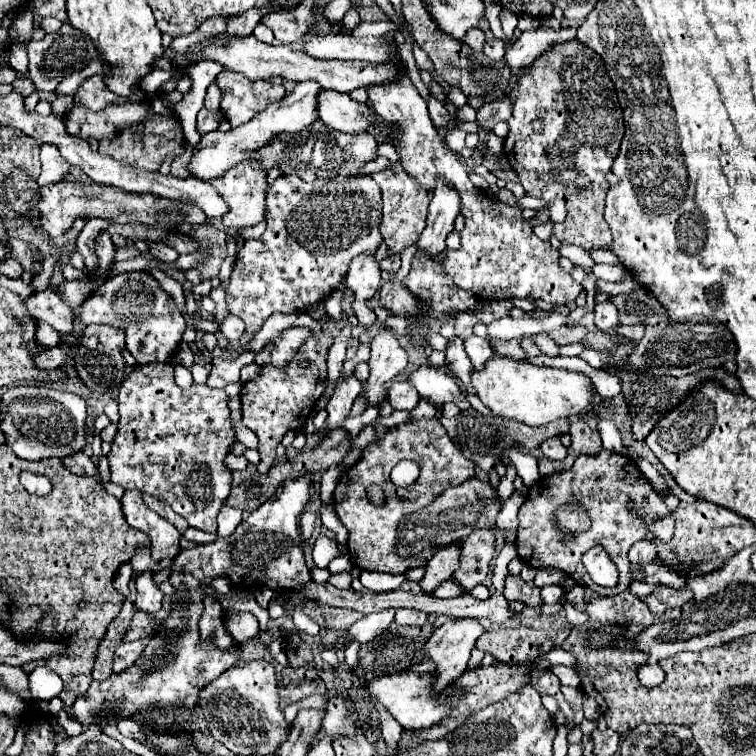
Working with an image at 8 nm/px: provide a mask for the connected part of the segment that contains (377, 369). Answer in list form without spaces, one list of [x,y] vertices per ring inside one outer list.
[[[376,336],[368,360],[370,378],[366,386],[368,402],[378,406],[386,398],[386,382],[396,378],[408,364],[408,354],[394,336]]]

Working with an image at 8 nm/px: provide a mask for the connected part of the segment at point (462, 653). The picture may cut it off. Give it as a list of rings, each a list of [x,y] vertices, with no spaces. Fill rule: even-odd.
[[[458,618],[444,622],[432,634],[424,650],[428,652],[428,658],[432,658],[436,664],[438,690],[452,684],[464,674],[474,642],[482,632],[484,628],[476,618]]]

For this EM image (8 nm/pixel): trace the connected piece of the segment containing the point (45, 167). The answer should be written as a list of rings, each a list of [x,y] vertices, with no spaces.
[[[44,144],[40,150],[40,160],[42,160],[42,174],[38,176],[38,184],[54,184],[60,182],[62,176],[68,172],[70,164],[60,156],[58,148],[52,144]]]

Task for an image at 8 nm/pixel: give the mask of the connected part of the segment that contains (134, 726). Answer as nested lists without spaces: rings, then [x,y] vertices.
[[[123,719],[117,722],[116,726],[123,736],[137,740],[142,744],[146,744],[146,742],[148,742],[144,731],[134,720]]]

